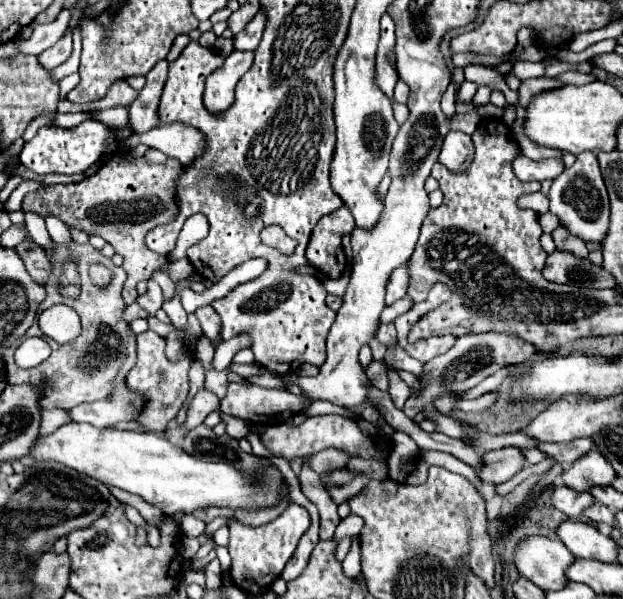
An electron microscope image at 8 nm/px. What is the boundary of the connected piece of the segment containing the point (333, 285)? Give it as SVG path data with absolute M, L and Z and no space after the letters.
M347 268L342 276L337 280L326 279L323 281L324 287L327 293L332 295L338 295L342 297L346 292L347 286L350 281L350 268Z

